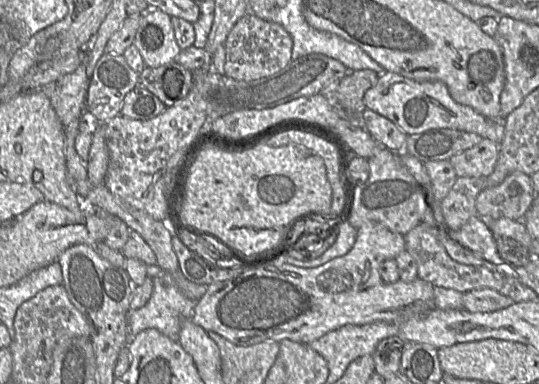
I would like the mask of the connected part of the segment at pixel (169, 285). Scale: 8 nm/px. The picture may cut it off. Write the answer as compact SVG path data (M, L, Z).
M161 272L153 277L153 291L148 302L128 314L129 339L145 329L155 328L178 341L182 322L191 318L195 304L180 291L171 273Z

